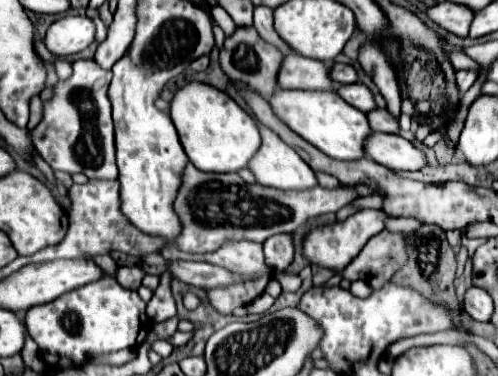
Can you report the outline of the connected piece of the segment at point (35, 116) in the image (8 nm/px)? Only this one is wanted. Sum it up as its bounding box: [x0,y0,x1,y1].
[27,95,43,130]

